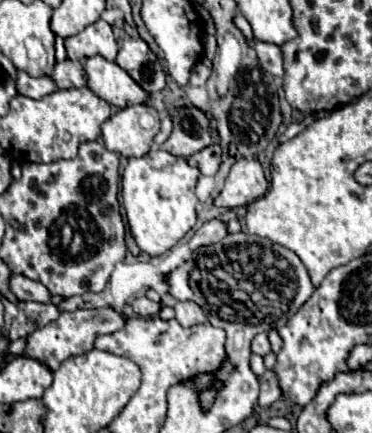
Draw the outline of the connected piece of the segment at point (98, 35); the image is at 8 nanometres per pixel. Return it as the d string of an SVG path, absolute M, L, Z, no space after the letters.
M102 19L88 25L78 35L66 37L64 45L66 45L68 57L76 59L76 61L82 61L82 59L94 57L94 55L100 55L108 61L114 61L116 53L118 53L118 43L114 39L112 27Z

